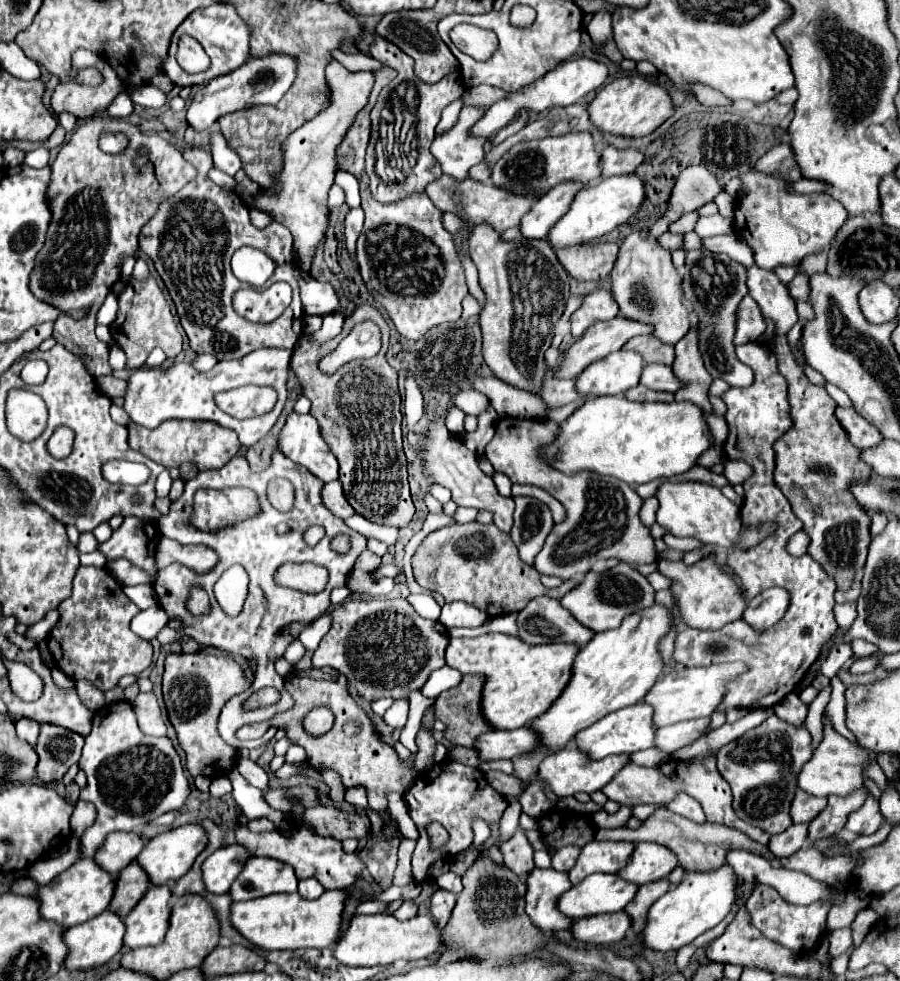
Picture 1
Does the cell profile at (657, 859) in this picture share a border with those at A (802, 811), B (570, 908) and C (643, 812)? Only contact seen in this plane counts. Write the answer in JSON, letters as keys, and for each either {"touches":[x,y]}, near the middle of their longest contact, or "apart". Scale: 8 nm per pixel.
{"A":"apart","B":{"touches":[626,880]},"C":"apart"}

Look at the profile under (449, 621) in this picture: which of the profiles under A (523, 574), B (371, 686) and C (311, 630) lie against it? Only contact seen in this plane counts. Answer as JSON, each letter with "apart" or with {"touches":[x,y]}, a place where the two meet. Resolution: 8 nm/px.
{"A":{"touches":[470,604]},"B":{"touches":[442,625]},"C":"apart"}

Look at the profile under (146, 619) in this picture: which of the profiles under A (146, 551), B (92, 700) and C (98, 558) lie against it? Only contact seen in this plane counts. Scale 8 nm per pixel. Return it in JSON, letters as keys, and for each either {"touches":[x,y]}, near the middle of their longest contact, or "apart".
{"A":"apart","B":"apart","C":"apart"}

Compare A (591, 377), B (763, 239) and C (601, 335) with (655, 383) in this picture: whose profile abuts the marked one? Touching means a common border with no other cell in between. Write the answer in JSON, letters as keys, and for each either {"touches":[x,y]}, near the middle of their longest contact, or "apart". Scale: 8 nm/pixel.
{"A":{"touches":[640,374]},"B":"apart","C":"apart"}

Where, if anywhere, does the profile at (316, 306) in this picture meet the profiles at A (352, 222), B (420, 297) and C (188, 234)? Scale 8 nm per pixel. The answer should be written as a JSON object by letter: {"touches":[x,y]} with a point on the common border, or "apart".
{"A":"apart","B":"apart","C":{"touches":[299,292]}}

